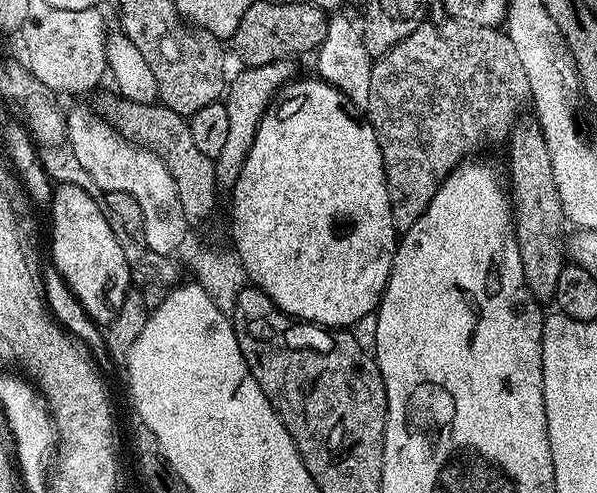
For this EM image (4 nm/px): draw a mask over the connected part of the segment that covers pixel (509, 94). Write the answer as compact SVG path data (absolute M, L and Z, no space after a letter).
M426 20L422 22L419 28L415 28L415 32L411 32L411 36L399 40L399 44L395 44L395 48L391 48L384 56L376 59L371 68L371 96L367 107L367 120L372 124L375 136L379 140L379 148L383 152L391 216L393 217L393 223L397 225L398 231L401 232L409 230L411 224L415 224L415 220L419 220L419 216L423 216L427 204L431 204L431 200L437 189L443 184L443 180L455 167L460 166L472 155L469 153L472 152L473 146L479 145L484 138L490 138L493 142L501 143L508 139L514 123L522 117L521 109L524 106L526 109L527 103L530 101L527 72L523 72L523 64L515 53L515 48L511 45L509 35L505 33L504 29L477 27L470 23L454 20L444 21L432 22L432 20Z

